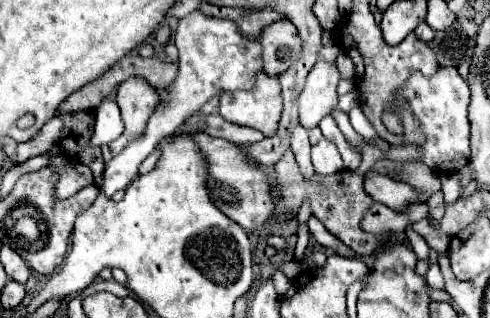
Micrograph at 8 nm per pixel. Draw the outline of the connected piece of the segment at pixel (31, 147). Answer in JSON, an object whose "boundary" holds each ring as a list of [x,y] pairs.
{"boundary":[[[56,115],[38,131],[38,135],[34,139],[18,145],[18,163],[26,161],[34,155],[42,155],[42,153],[50,151],[54,147],[56,139],[60,139],[60,131],[62,131],[62,119]]]}

